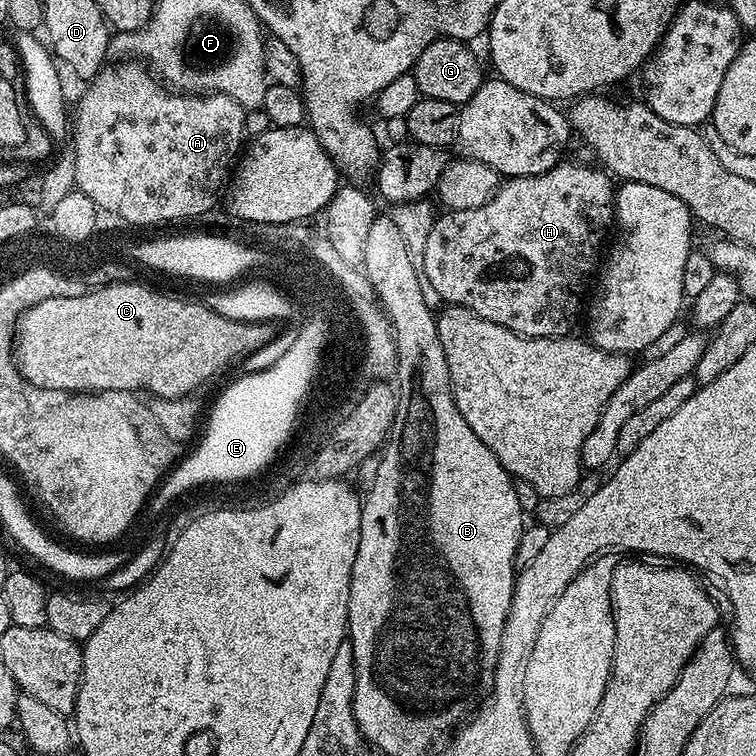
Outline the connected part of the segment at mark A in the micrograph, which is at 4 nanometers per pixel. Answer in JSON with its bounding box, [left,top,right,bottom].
[70,58,246,224]

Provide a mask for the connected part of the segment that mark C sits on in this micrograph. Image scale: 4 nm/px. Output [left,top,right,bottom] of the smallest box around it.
[14,282,274,400]

